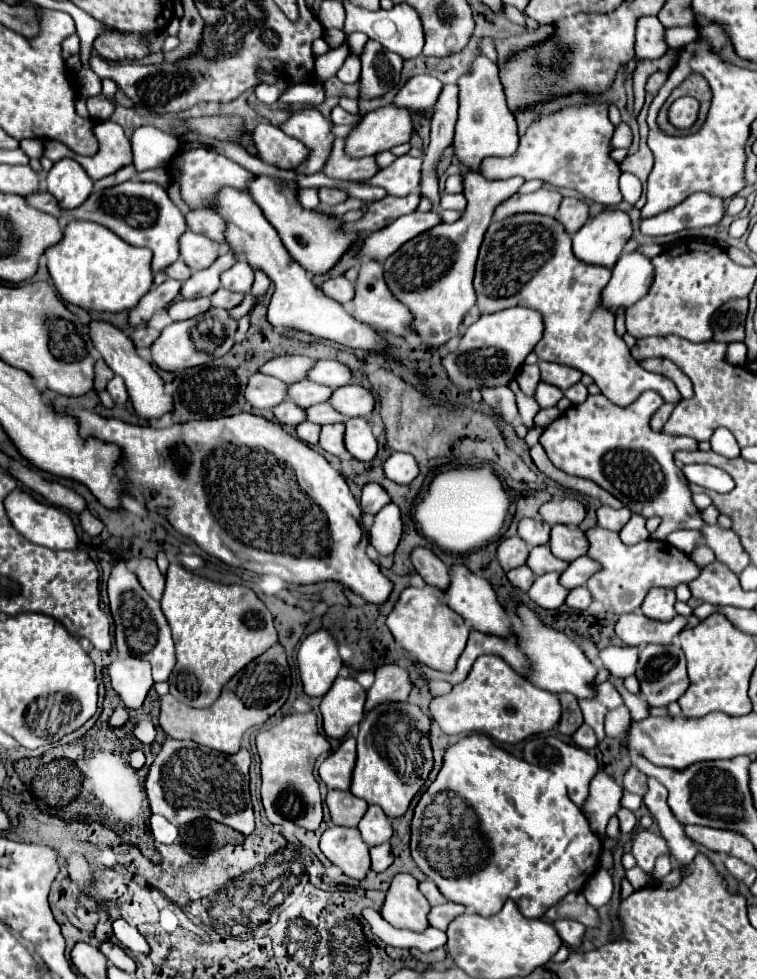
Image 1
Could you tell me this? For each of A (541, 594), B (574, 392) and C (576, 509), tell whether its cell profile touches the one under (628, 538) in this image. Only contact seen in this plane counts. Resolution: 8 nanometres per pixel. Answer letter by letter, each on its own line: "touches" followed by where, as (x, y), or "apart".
A: apart
B: apart
C: apart

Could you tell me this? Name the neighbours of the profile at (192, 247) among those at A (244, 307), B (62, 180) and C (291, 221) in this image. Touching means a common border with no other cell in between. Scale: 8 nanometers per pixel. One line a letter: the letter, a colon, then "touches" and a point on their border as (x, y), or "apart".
A: apart
B: apart
C: apart

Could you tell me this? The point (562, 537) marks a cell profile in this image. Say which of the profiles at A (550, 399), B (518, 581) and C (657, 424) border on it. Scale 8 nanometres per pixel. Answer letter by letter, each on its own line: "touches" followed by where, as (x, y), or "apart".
A: apart
B: apart
C: apart

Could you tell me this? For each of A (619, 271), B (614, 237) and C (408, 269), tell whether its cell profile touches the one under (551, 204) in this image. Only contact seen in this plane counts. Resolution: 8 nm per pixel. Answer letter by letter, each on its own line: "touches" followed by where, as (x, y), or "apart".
A: apart
B: apart
C: touches (498, 204)

